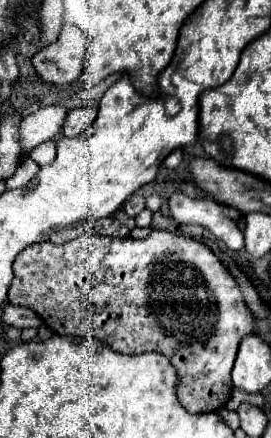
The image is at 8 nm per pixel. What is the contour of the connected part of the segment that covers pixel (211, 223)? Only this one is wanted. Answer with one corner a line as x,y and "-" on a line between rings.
182,192
170,196
170,214
176,224
200,224
220,238
230,250
244,248
244,216
206,198
188,198

